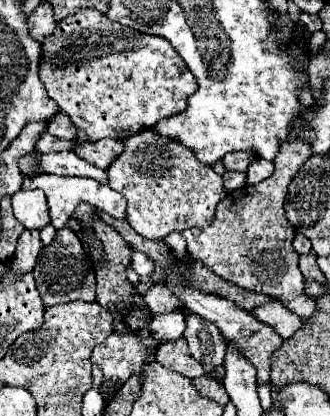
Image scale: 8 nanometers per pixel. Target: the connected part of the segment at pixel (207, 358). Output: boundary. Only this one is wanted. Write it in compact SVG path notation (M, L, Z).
M187 314L185 322L185 340L189 344L189 352L205 368L205 376L213 378L213 372L223 366L227 354L225 338L221 338L217 326L213 326L197 314Z

